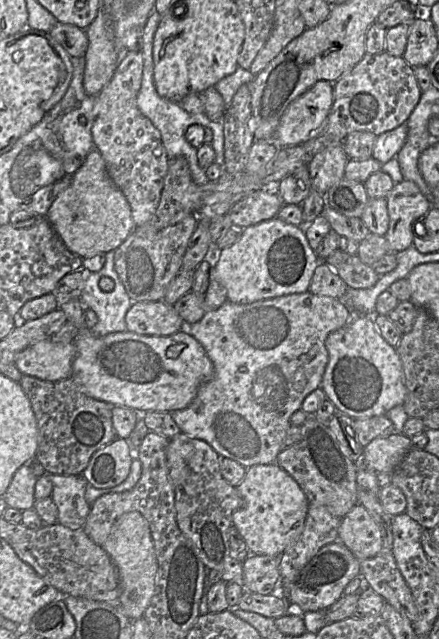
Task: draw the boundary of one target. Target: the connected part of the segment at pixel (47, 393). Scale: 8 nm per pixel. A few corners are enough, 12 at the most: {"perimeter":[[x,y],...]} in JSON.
{"perimeter":[[71,378],[19,383],[45,474],[82,475],[116,438],[114,406]]}

